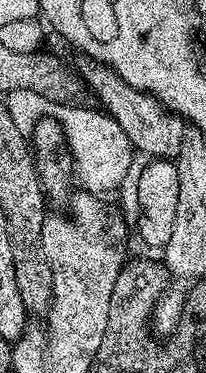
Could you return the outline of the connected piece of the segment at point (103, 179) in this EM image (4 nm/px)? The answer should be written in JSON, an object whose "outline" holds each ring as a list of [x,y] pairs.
{"outline":[[[84,106],[74,110],[74,116],[78,117],[77,126],[68,126],[74,134],[72,142],[74,142],[74,150],[76,150],[76,160],[78,160],[78,170],[74,173],[75,181],[83,191],[97,196],[102,196],[116,189],[128,176],[132,166],[132,156],[134,156],[134,149],[128,140],[128,136],[123,132],[122,128],[116,120],[108,113],[100,111],[99,109],[92,109],[92,106]]]}

